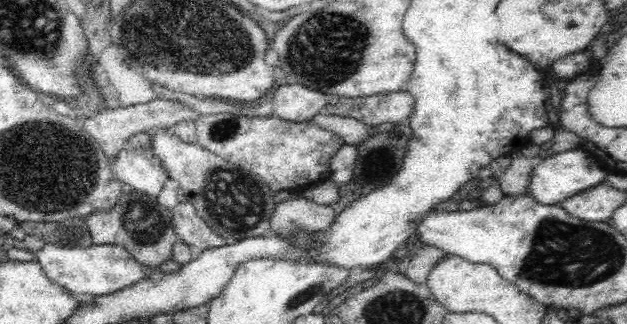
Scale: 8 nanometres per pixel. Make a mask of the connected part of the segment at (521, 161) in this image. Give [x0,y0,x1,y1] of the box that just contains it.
[498,156,532,196]

